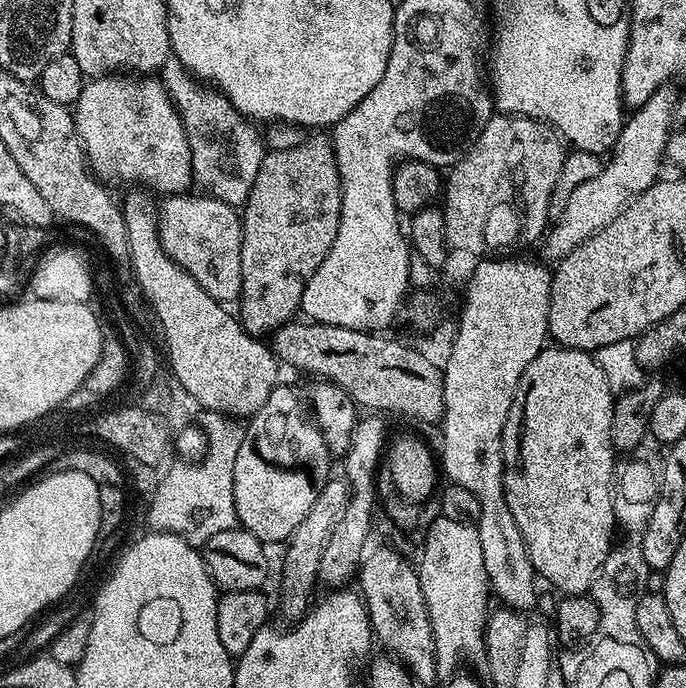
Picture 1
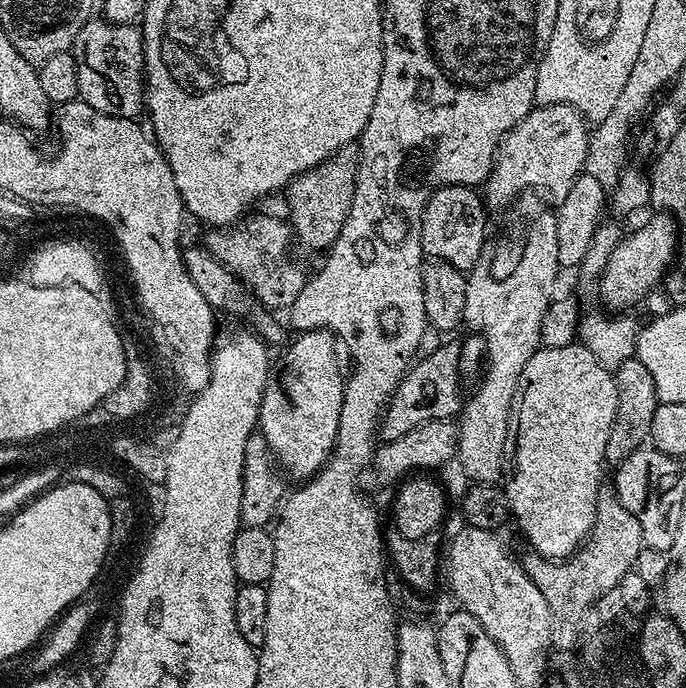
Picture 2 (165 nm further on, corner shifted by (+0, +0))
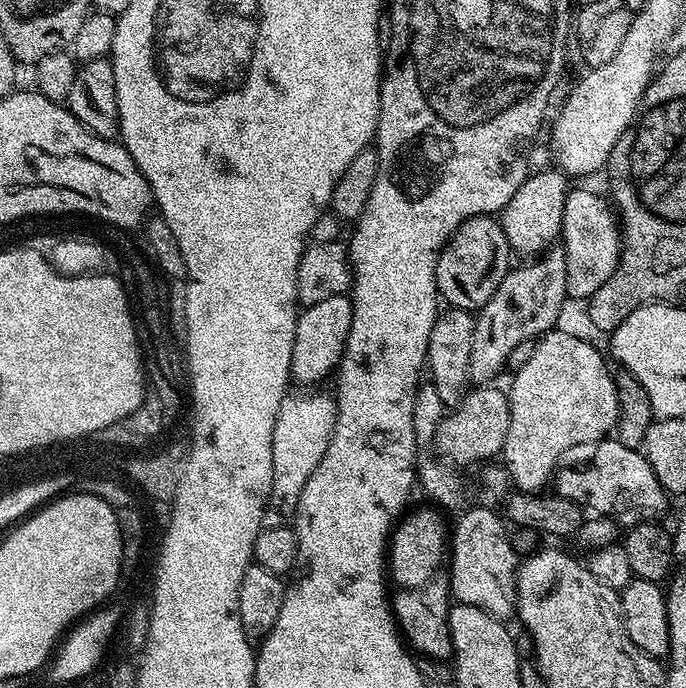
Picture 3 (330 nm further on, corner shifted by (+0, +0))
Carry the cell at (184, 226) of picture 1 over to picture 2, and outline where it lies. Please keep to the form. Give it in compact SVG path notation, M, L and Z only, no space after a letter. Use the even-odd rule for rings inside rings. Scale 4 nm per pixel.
M263 214L255 215L247 217L248 224L240 222L235 226L220 226L209 231L212 233L208 236L206 247L220 263L239 275L265 308L291 309L306 283L306 275L304 276L303 270L292 261L292 256L288 253L288 247L293 247L294 244L294 233L288 220L266 218Z

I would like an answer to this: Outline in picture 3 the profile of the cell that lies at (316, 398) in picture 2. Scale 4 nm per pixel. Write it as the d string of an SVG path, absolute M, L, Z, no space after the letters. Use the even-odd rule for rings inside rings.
M347 295L326 298L322 302L314 302L307 305L296 317L296 333L294 334L294 350L292 351L292 374L293 381L301 380L301 385L316 386L319 380L324 380L337 371L340 359L344 357L346 338L350 334L350 326L354 318L352 301Z

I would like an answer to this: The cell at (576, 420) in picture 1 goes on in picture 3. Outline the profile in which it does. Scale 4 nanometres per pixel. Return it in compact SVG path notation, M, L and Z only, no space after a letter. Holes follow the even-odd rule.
M553 330L536 340L534 354L530 354L526 366L515 369L512 389L506 395L510 406L510 430L506 430L506 442L502 453L503 467L508 470L508 479L519 491L539 493L549 487L556 465L561 456L580 444L595 444L615 429L619 418L618 395L615 394L613 373L608 372L600 352L572 332Z

